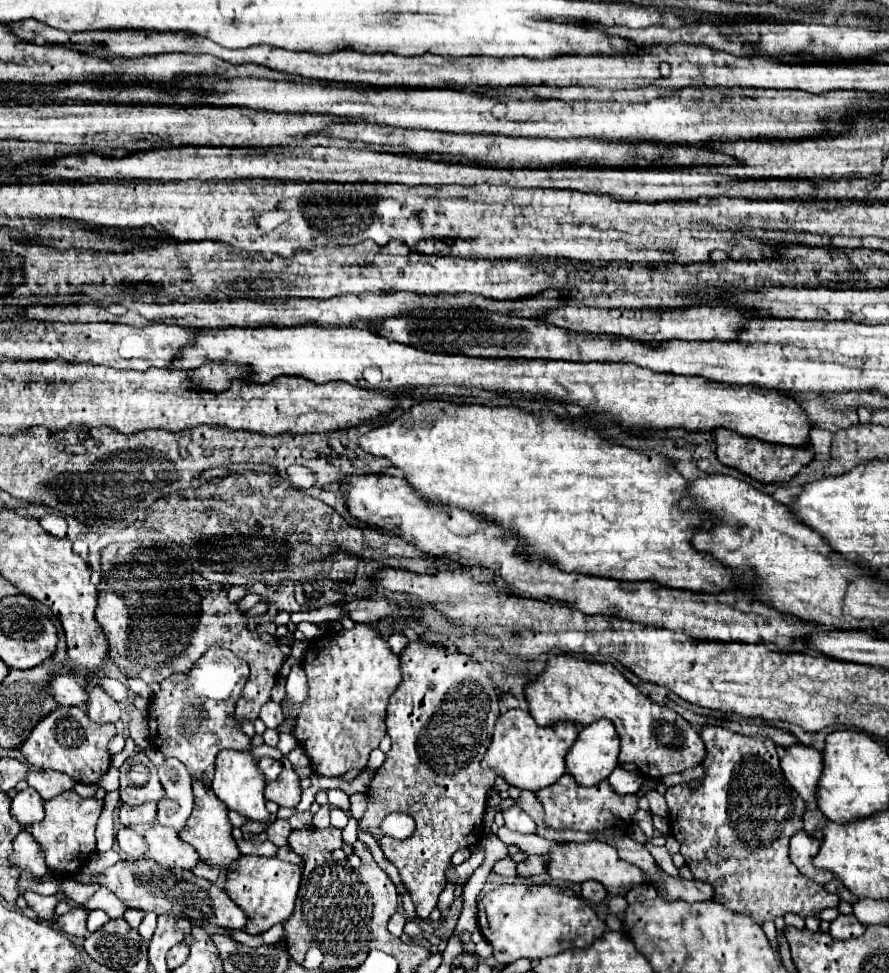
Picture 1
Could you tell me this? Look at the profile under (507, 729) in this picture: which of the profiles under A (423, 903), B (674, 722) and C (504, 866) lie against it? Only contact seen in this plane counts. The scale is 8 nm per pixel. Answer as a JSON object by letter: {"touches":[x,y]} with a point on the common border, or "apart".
{"A":{"touches":[489,745]},"B":{"touches":[554,723]},"C":"apart"}

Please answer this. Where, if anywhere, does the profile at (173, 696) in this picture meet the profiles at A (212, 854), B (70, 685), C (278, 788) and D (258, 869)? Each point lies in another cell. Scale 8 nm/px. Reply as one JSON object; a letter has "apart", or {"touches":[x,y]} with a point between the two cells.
{"A":{"touches":[202,780]},"B":"apart","C":"apart","D":"apart"}

